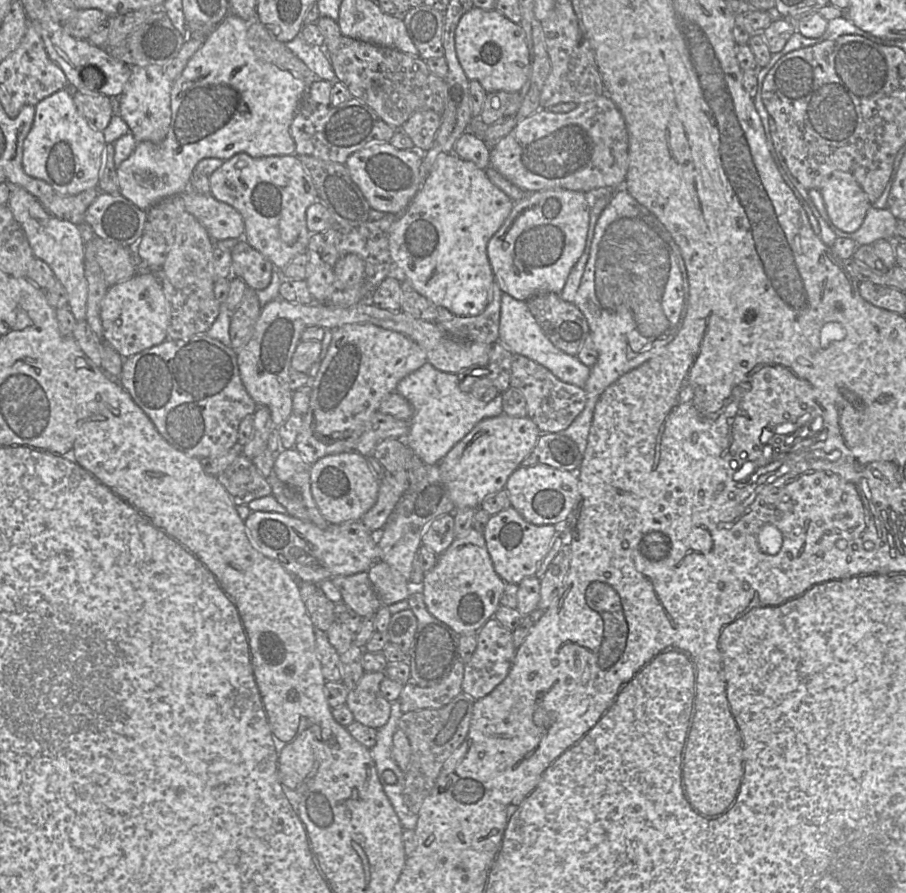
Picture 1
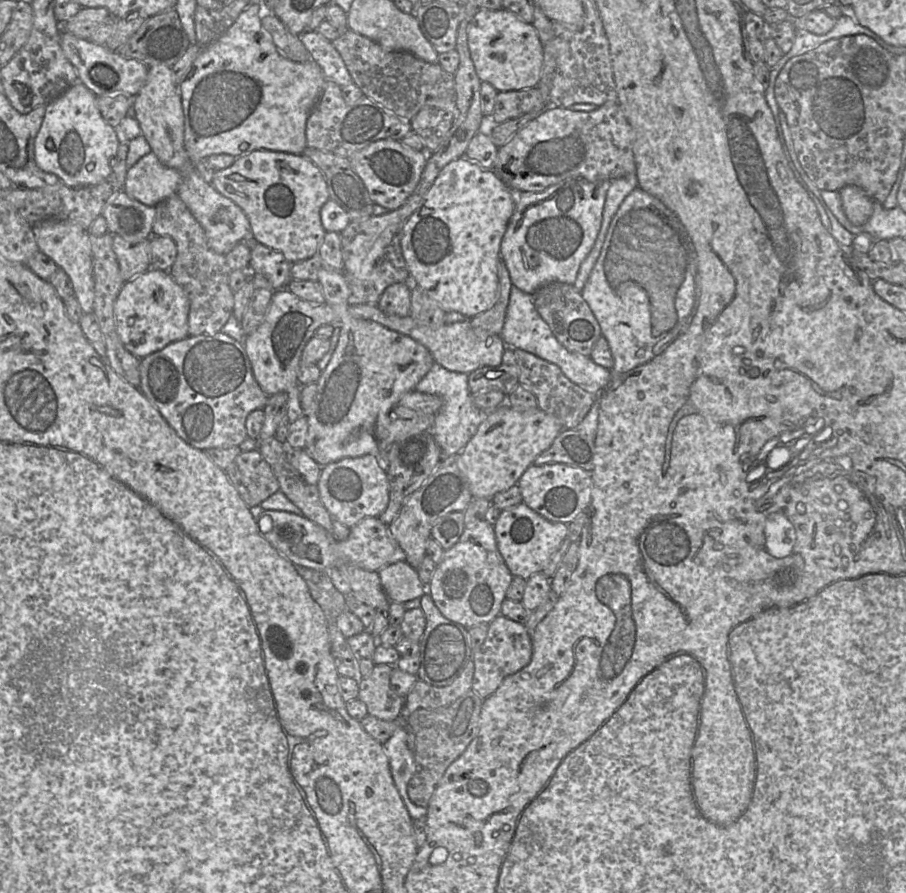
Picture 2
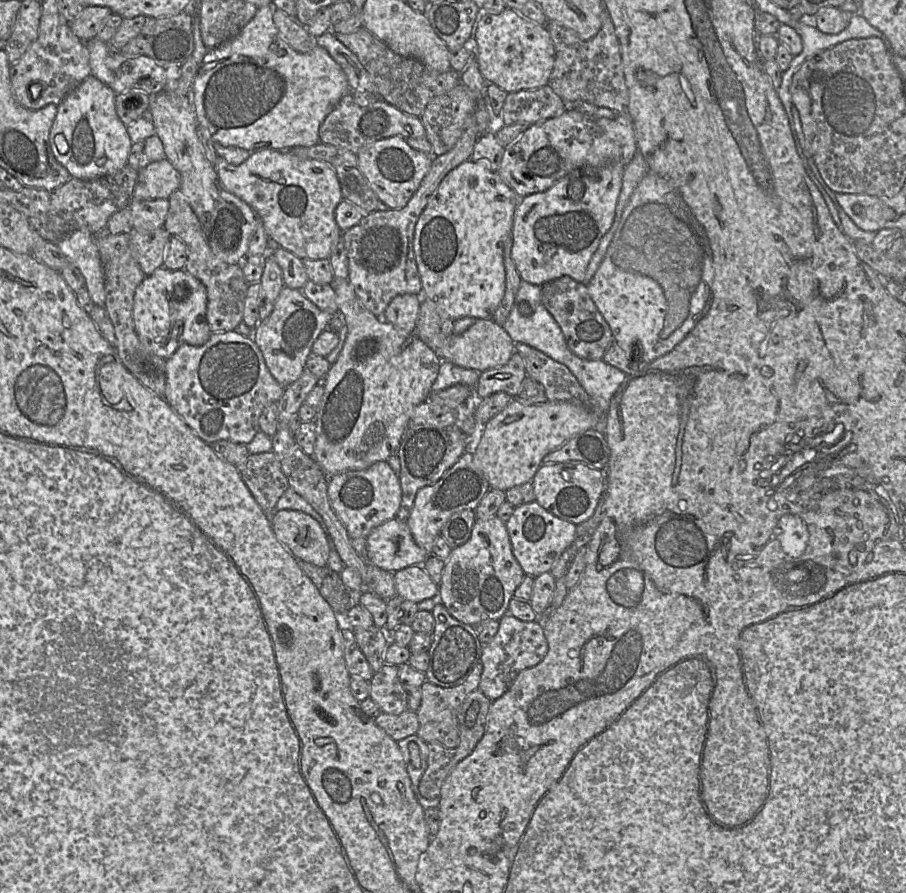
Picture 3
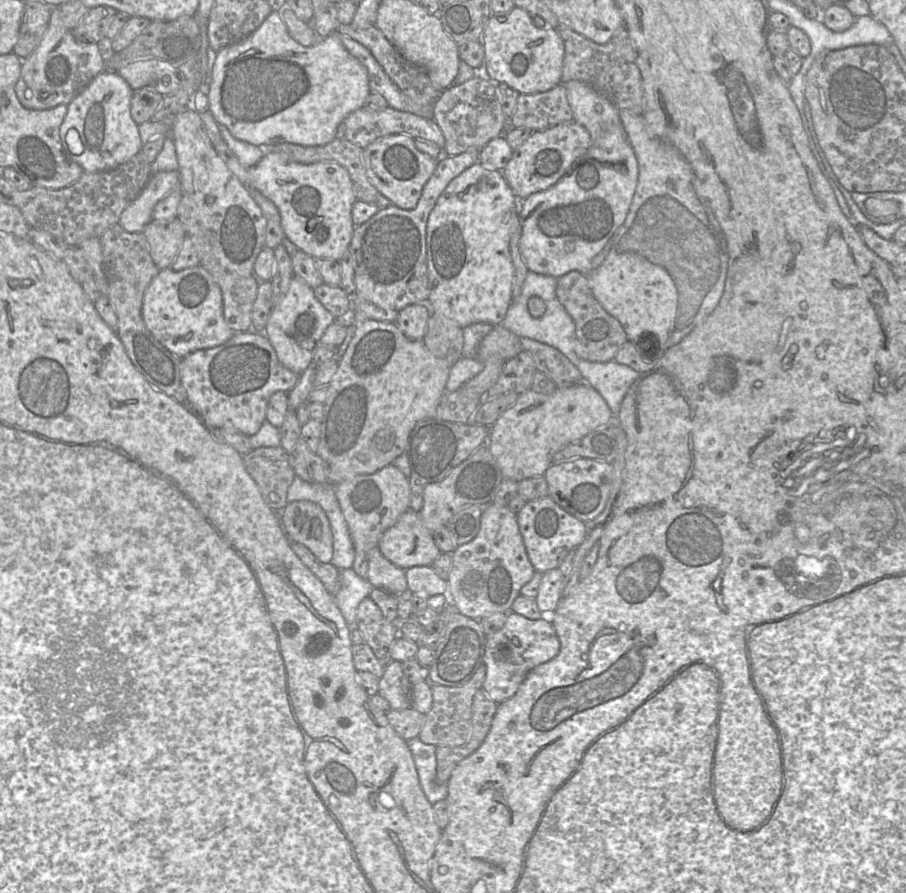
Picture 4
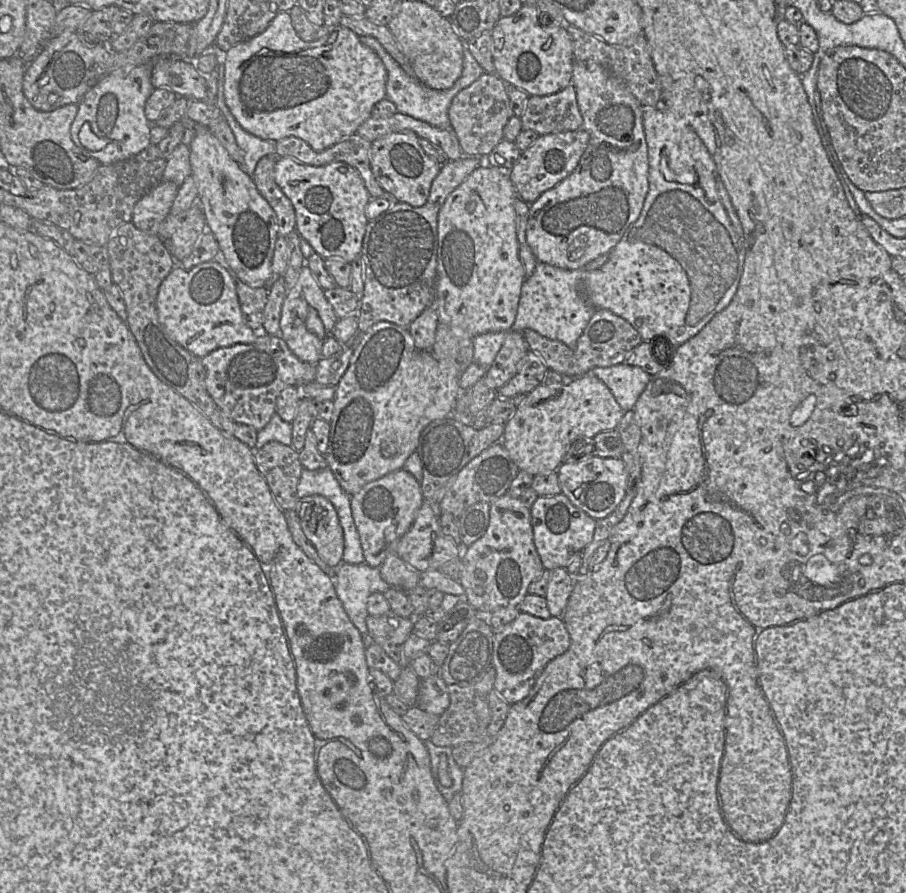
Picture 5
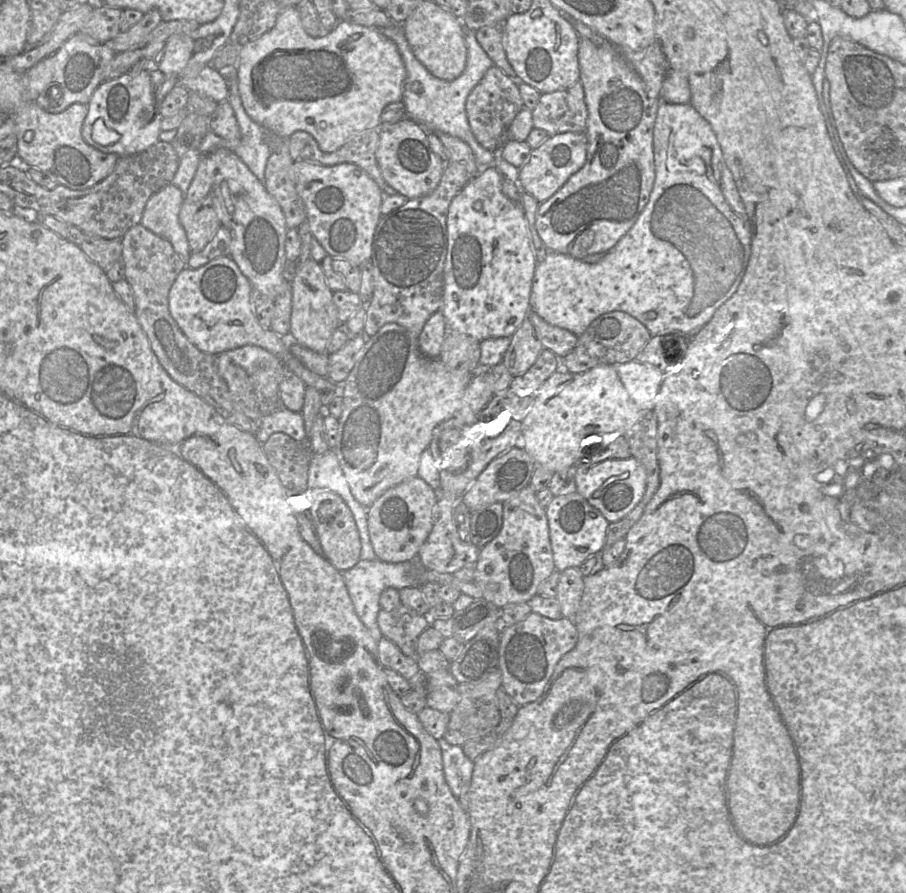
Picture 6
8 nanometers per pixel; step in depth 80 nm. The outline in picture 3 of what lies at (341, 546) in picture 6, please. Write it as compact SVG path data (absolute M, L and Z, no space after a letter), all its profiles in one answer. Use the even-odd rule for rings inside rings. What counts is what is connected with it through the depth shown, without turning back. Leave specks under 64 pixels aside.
M296 510L273 511L270 520L277 539L297 560L327 566L330 541L318 520Z

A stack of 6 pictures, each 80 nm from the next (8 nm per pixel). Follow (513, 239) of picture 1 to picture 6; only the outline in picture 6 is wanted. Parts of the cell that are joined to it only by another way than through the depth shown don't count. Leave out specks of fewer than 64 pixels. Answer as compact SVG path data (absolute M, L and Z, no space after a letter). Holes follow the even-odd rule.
M582 39L578 62L579 82L584 89L588 110L586 162L555 194L539 204L535 229L548 251L583 260L586 256L613 249L646 207L655 182L653 132L657 112L663 101L648 93L645 83L622 51L608 40L595 44L589 39Z

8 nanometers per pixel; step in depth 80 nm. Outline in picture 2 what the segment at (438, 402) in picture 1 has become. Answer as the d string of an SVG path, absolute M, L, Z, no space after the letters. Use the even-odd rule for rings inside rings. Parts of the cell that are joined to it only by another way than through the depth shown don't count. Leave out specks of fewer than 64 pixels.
M436 363L416 385L414 391L436 395L442 399L442 406L435 414L433 425L428 432L440 447L444 458L458 454L491 413L481 410L475 405L474 397L468 387L468 374L447 370Z

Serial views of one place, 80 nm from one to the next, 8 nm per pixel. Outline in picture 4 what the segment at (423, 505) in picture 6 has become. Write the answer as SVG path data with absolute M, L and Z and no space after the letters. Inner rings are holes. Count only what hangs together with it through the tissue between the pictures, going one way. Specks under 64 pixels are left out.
M390 464L373 474L358 475L335 484L335 493L354 544L352 568L360 577L366 578L368 552L377 547L383 532L409 510L411 490L408 478Z

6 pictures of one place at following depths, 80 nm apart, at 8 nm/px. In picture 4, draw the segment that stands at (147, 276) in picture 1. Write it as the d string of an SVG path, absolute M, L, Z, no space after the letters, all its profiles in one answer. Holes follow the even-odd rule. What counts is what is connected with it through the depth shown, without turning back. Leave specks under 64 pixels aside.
M200 265L179 271L171 267L160 270L145 291L142 317L154 337L180 357L197 350L220 346L237 333L224 319L219 285Z

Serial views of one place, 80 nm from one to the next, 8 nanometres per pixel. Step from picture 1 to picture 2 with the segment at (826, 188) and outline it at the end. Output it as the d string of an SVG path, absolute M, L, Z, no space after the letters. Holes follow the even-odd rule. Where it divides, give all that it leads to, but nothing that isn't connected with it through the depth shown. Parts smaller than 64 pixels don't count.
M847 185L838 192L843 212L852 225L861 226L868 221L877 203L871 200L863 189Z

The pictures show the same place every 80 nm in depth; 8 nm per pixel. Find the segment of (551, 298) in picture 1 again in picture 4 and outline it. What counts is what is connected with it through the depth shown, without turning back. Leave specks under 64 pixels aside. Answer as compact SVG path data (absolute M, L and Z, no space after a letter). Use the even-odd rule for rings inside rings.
M572 271L557 278L556 296L575 324L575 354L586 361L614 361L620 348L628 341L620 322L595 299L589 286L588 274Z

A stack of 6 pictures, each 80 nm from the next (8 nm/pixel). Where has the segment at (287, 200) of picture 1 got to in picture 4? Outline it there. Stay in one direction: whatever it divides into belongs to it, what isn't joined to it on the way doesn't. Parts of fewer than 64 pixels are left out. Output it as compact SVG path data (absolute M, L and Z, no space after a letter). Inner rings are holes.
M208 110L198 113L205 133L218 156L224 161L228 169L243 184L245 184L248 189L257 190L277 207L285 238L297 249L315 259L332 259L339 261L349 250L349 245L355 229L355 225L352 220L352 207L357 201L357 198L350 175L346 168L336 162L302 164L293 161L285 154L279 153L268 153L254 166L245 168L239 163L235 154L221 137L219 132L220 124L216 122L213 115Z

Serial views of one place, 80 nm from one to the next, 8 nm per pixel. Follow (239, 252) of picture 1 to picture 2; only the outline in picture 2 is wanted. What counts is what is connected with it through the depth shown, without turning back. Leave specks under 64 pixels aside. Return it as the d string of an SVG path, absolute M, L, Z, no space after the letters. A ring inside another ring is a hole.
M253 239L241 243L246 243L251 248L249 266L254 270L255 275L266 278L274 290L287 287L292 280L293 263L288 261L281 252L261 245Z

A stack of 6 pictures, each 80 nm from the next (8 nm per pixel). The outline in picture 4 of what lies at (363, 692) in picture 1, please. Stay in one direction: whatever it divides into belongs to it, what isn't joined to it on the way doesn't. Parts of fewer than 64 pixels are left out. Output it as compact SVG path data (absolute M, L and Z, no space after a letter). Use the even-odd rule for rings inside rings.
M390 661L386 664L379 681L378 695L388 701L392 710L403 710L411 705L412 686L402 668L403 662Z

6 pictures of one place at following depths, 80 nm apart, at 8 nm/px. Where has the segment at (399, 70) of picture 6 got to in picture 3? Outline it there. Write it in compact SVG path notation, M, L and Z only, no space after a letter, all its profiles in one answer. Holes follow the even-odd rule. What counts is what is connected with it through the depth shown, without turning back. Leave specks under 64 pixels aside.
M264 6L237 36L208 49L193 80L190 95L198 128L207 131L214 143L254 152L263 149L283 151L318 144L321 124L349 92L345 73L328 51L320 46L307 53L293 50L281 38L273 22L272 7Z

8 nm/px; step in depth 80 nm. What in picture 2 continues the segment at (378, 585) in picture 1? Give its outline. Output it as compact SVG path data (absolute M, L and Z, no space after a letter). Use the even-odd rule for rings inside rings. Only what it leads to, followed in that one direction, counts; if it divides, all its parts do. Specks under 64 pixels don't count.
M405 561L387 565L377 573L391 602L405 603L425 594L426 585L419 579L416 568Z

